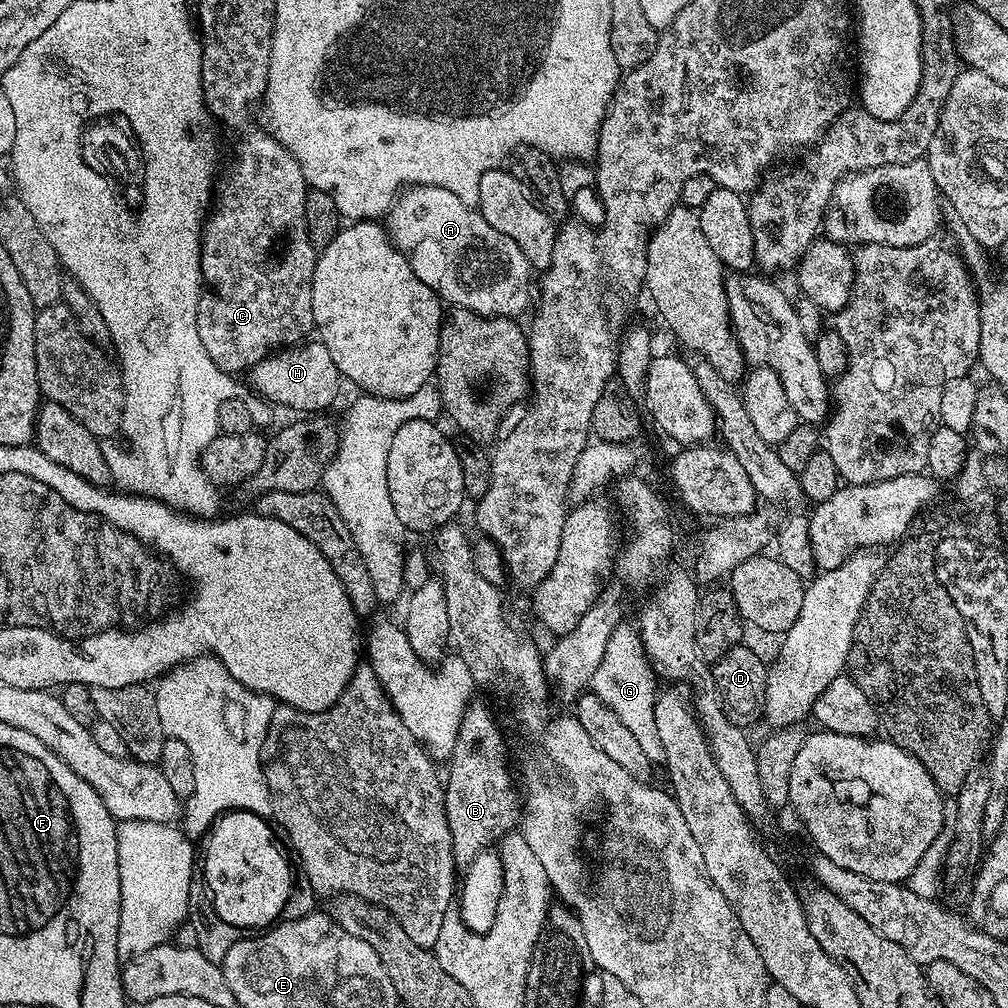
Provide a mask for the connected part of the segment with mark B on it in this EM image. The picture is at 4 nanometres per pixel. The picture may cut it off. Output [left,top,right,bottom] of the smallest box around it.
[444,705,522,860]

